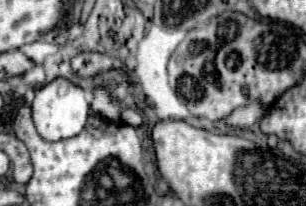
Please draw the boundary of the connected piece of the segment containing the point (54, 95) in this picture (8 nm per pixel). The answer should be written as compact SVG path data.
M55 78L53 82L39 88L35 92L35 100L31 108L33 108L33 122L37 132L51 142L77 136L89 118L89 102L87 102L85 90L67 78Z

